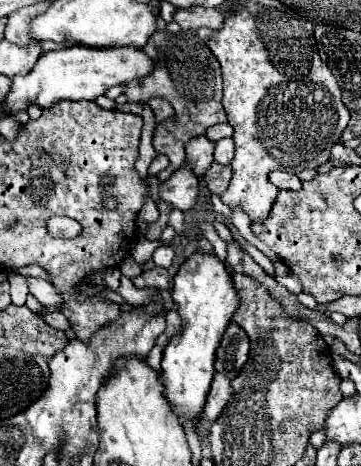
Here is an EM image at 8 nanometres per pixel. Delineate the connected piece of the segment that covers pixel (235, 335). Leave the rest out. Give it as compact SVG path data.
M230 322L230 326L224 332L222 342L216 350L216 362L214 362L216 372L220 372L228 380L232 380L234 376L238 376L240 368L248 360L248 352L250 352L250 342L248 342L246 332L238 324Z

